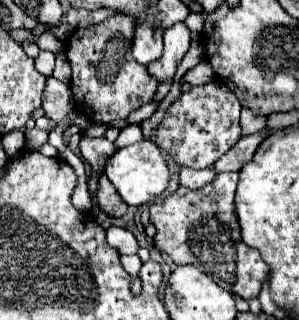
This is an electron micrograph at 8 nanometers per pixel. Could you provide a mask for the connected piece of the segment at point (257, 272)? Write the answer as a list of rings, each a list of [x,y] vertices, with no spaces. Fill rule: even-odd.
[[[219,173],[203,189],[179,187],[165,199],[151,203],[151,223],[157,233],[153,245],[167,253],[177,265],[195,265],[207,273],[217,285],[243,299],[257,297],[263,281],[269,275],[269,265],[261,259],[259,251],[245,245],[239,233],[239,223],[235,215],[235,189],[237,173]]]

